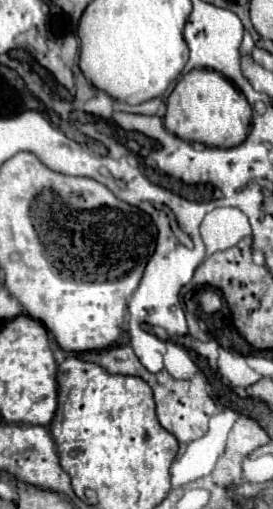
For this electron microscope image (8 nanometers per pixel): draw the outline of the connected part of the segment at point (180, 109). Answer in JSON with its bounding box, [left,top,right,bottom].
[164,69,252,149]

